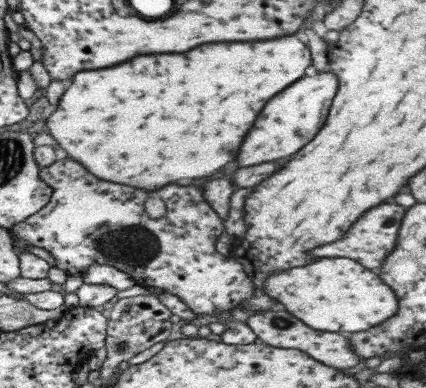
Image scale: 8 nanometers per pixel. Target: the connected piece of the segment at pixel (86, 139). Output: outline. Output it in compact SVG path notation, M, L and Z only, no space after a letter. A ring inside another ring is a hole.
M294 35L250 43L198 45L188 53L132 57L132 61L112 69L76 73L76 81L64 89L56 111L48 119L48 127L58 147L80 161L84 169L92 169L96 177L154 191L180 179L208 177L230 163L262 105L300 79L310 61L308 49Z

